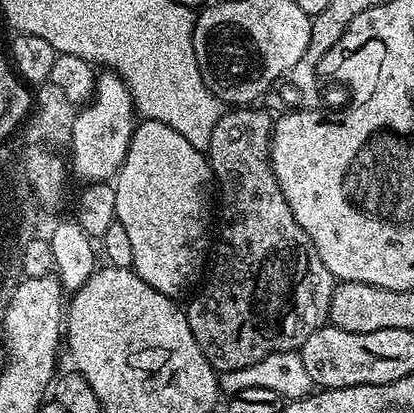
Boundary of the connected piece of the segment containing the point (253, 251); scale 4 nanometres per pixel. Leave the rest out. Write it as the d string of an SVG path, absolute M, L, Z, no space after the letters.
M257 105L226 110L211 133L207 148L215 187L221 190L221 244L218 247L216 244L217 260L214 263L212 260L209 280L207 275L205 288L203 283L189 307L187 303L187 314L197 343L221 373L247 369L247 365L255 365L276 351L297 351L311 333L326 326L329 318L335 280L327 265L323 265L308 233L295 221L279 189L269 160L274 122L274 116Z

